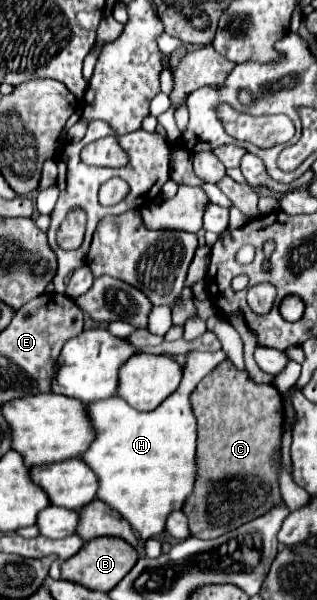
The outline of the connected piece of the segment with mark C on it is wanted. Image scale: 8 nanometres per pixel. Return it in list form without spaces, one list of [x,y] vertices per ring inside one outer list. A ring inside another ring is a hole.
[[[230,360],[220,362],[190,394],[192,412],[196,412],[198,422],[198,448],[196,448],[196,484],[188,502],[184,502],[182,512],[188,518],[190,534],[202,540],[218,538],[242,524],[266,514],[276,506],[280,496],[278,472],[272,464],[274,452],[280,448],[282,438],[282,418],[284,404],[280,392],[272,384],[254,384],[248,372],[240,372]]]

